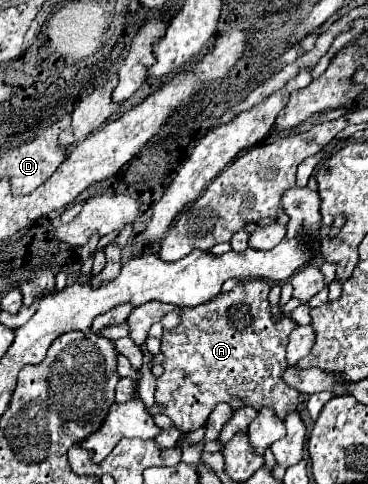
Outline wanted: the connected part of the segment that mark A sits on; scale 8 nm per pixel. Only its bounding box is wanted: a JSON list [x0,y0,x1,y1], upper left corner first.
[155,280,299,432]

